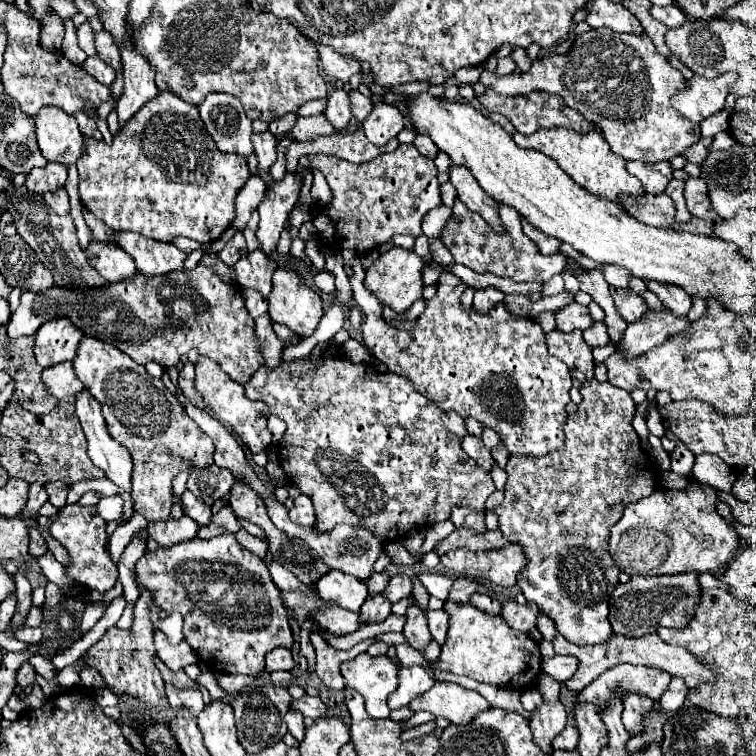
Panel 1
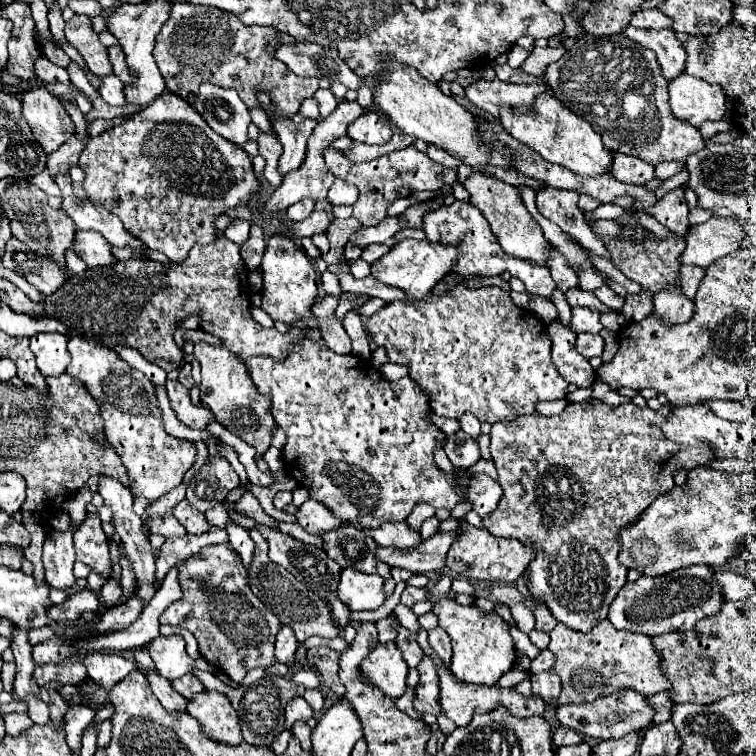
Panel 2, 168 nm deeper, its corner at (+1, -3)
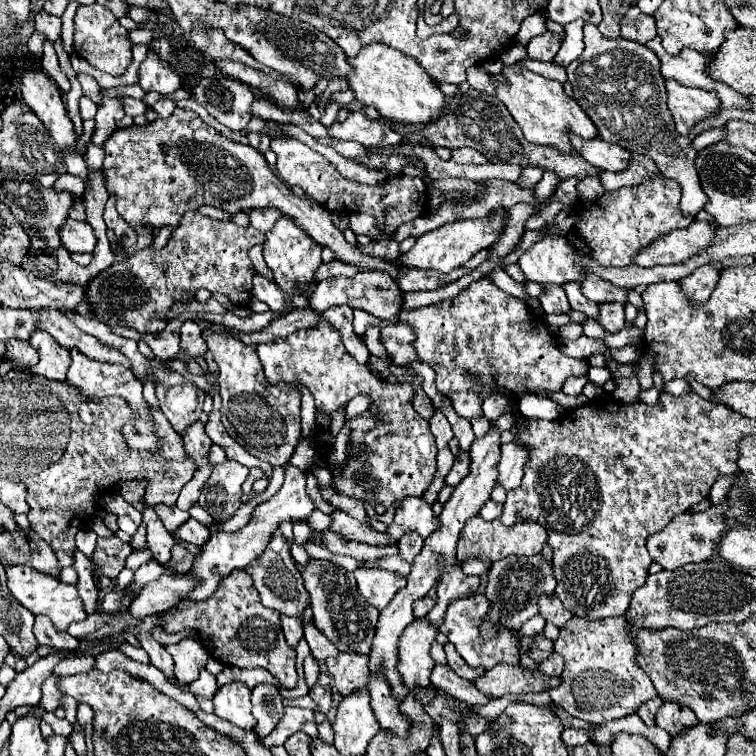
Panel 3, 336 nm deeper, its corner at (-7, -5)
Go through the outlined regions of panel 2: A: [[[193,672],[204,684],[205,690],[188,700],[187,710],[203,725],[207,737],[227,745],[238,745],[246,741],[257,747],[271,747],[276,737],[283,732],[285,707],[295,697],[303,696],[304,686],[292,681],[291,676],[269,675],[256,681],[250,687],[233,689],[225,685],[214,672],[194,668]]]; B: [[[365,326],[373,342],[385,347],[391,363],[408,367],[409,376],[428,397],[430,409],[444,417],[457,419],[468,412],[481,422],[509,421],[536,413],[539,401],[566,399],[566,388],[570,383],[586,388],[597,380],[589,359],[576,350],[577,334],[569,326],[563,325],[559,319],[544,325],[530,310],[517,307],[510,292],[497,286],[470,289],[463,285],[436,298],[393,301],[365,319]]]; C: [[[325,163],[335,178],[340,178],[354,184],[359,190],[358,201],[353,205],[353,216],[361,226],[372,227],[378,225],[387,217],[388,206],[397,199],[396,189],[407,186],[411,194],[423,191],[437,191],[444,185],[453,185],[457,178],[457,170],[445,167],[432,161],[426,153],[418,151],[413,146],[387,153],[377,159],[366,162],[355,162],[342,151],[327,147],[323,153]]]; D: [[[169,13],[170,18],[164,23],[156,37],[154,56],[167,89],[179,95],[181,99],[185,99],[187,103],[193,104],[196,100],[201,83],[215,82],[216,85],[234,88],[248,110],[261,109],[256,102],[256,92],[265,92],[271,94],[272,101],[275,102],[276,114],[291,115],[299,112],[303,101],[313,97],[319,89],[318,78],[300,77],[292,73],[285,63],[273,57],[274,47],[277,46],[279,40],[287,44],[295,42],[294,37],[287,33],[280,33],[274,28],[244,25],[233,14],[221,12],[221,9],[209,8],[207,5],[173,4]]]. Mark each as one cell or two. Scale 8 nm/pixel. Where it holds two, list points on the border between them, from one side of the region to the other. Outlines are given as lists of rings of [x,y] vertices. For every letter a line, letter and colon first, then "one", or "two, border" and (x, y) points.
A: two, border (205, 690), (217, 689), (229, 698), (231, 707), (238, 717), (243, 740)
B: two, border (546, 325), (545, 328), (551, 343), (551, 361), (559, 374), (569, 383)
C: one
D: one

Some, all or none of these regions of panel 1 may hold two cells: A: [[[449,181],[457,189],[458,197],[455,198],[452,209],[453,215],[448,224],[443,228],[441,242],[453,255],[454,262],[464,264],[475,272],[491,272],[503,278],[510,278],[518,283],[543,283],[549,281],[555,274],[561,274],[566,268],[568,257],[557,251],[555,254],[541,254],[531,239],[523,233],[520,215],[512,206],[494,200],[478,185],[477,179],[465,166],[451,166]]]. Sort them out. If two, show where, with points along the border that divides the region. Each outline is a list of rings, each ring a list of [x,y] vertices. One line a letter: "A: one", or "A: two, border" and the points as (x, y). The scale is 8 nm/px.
A: two, border (457, 198), (498, 232), (502, 230), (497, 213), (498, 202)

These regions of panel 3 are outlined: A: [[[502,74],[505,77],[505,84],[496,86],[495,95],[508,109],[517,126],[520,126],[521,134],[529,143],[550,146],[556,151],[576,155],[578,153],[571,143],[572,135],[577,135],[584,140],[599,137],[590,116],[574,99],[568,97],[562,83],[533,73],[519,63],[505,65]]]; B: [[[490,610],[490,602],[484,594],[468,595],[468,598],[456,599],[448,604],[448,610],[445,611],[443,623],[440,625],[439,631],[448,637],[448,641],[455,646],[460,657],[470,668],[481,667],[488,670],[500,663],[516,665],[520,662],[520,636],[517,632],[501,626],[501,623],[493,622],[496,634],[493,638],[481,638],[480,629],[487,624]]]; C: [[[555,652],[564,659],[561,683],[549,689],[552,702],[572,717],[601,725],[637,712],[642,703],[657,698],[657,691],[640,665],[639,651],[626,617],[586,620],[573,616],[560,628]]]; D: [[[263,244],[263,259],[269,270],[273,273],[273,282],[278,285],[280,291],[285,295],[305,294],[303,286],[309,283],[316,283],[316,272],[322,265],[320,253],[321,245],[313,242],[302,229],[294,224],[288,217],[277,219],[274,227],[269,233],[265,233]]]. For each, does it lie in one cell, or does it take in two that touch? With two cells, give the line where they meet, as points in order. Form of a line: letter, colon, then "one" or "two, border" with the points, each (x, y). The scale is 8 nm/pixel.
A: one
B: one
C: one
D: one

